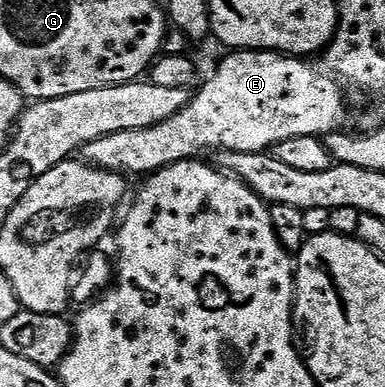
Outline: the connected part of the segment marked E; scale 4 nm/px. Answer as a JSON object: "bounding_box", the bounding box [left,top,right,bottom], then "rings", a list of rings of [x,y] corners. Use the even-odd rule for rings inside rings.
{"bounding_box":[81,50,347,176],"rings":[[[231,50],[226,55],[216,66],[215,73],[203,85],[198,85],[199,92],[197,88],[191,101],[173,118],[157,126],[105,134],[105,138],[97,138],[97,142],[89,142],[81,149],[82,159],[95,168],[105,169],[106,172],[132,172],[139,176],[142,172],[152,174],[170,167],[171,164],[198,157],[198,152],[207,152],[210,148],[224,152],[267,152],[274,149],[277,142],[285,142],[285,138],[324,138],[330,132],[338,132],[344,127],[347,104],[343,101],[342,90],[339,89],[340,81],[334,75],[326,71],[318,72],[313,65],[307,64],[311,62],[306,59],[282,52]]]}

